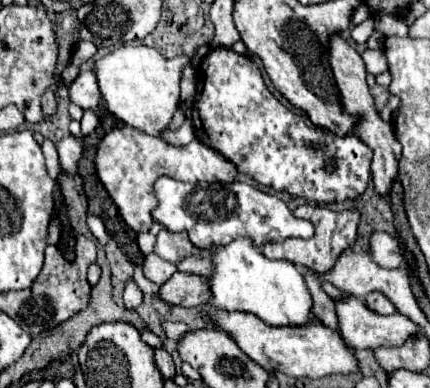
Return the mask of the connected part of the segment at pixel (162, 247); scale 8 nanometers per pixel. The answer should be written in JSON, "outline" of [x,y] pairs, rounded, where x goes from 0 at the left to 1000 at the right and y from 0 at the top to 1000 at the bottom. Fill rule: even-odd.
{"outline":[[[377,588],[372,603],[367,603],[367,624],[363,624],[358,649],[372,665],[381,665],[381,670],[391,670],[400,680],[414,680],[419,670],[428,670],[433,660],[442,660],[447,649],[456,649],[456,639],[437,619],[433,598],[400,603],[400,598],[391,598],[391,593]]]}

